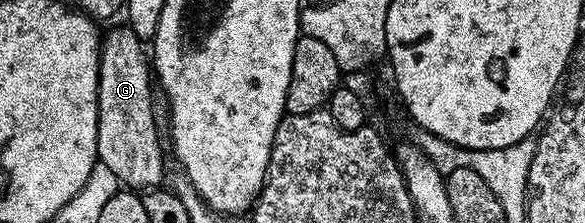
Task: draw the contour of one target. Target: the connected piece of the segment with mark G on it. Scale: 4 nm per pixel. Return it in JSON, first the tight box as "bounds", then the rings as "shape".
{"bounds":[96,23,164,191],"shape":[[[120,23],[113,27],[109,33],[105,32],[102,37],[102,44],[100,46],[100,82],[98,83],[98,143],[96,144],[96,155],[98,161],[110,167],[114,171],[119,184],[127,187],[132,191],[147,191],[153,187],[159,186],[160,181],[164,177],[164,153],[160,150],[160,133],[156,130],[156,113],[152,110],[152,85],[154,89],[154,77],[150,72],[150,57],[144,54],[146,49],[145,42],[138,39],[138,35],[134,35],[132,28],[126,23]]]}

